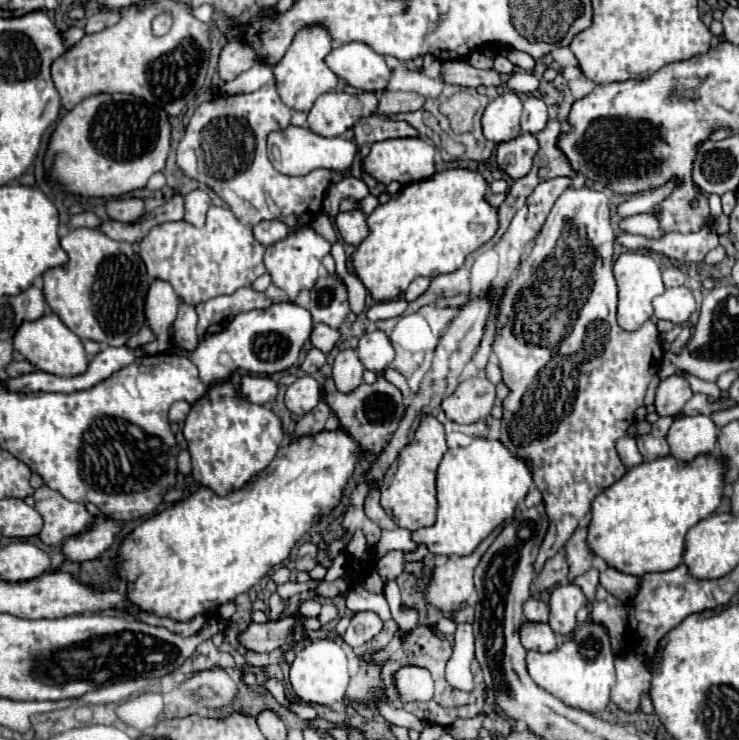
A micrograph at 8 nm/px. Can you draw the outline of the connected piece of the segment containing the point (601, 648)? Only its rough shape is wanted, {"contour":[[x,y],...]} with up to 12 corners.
{"contour":[[582,623],[526,665],[540,689],[600,713],[616,681],[604,625]]}

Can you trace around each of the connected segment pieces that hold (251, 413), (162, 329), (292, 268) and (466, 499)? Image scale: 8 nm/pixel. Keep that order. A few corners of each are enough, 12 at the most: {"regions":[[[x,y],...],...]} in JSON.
{"regions":[[[240,375],[192,405],[192,475],[218,495],[266,469],[284,437]],[[154,281],[146,297],[146,321],[156,341],[136,357],[160,355],[170,347],[178,295],[166,281]],[[310,225],[266,247],[272,283],[294,301],[330,243]],[[500,441],[450,449],[438,517],[412,541],[470,555],[514,515],[530,469]]]}

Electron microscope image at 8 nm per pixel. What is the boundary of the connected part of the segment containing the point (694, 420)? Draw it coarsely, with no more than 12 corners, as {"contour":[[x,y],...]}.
{"contour":[[708,415],[682,417],[666,439],[670,455],[692,461],[716,449]]}

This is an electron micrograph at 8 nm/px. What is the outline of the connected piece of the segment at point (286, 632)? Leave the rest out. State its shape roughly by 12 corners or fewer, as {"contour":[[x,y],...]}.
{"contour":[[296,619],[250,623],[240,645],[274,651],[292,637]]}

